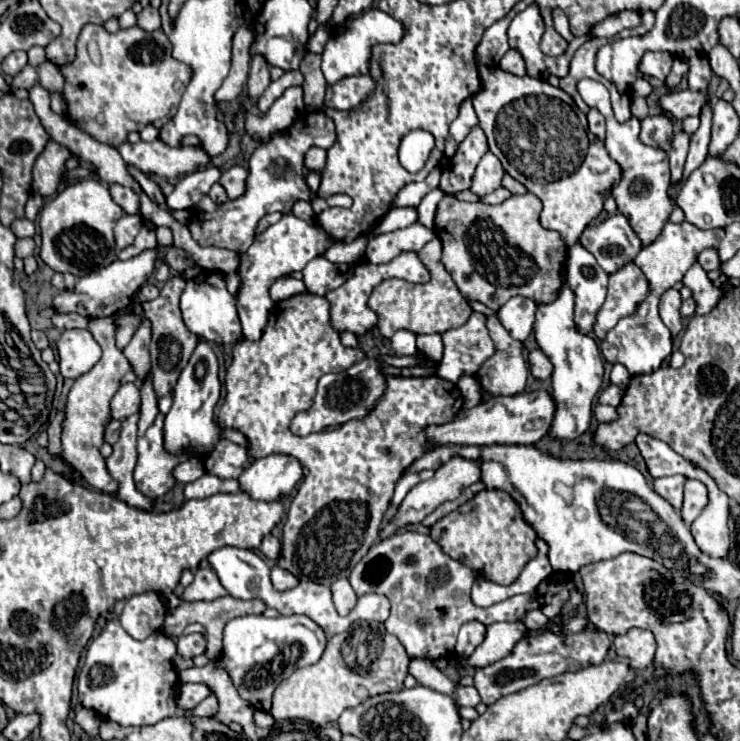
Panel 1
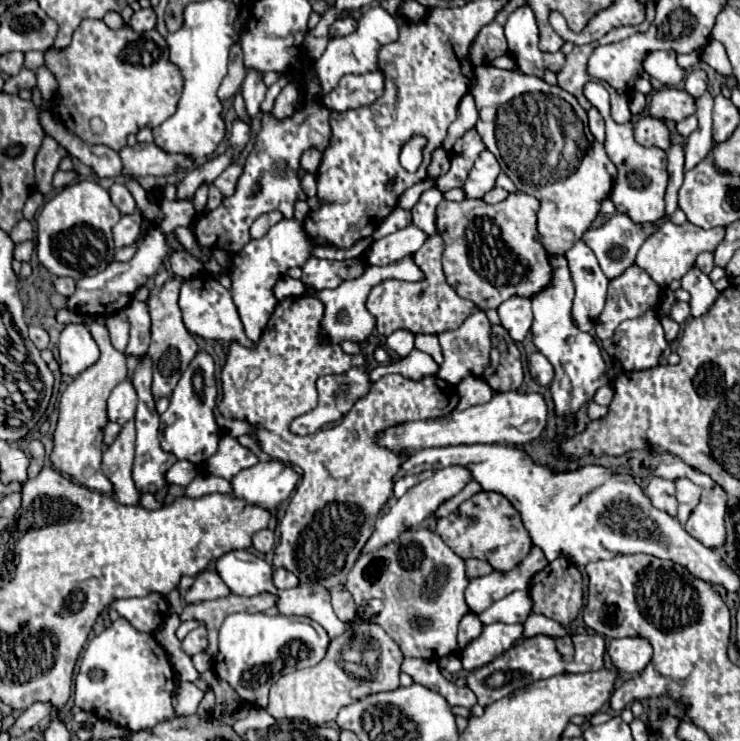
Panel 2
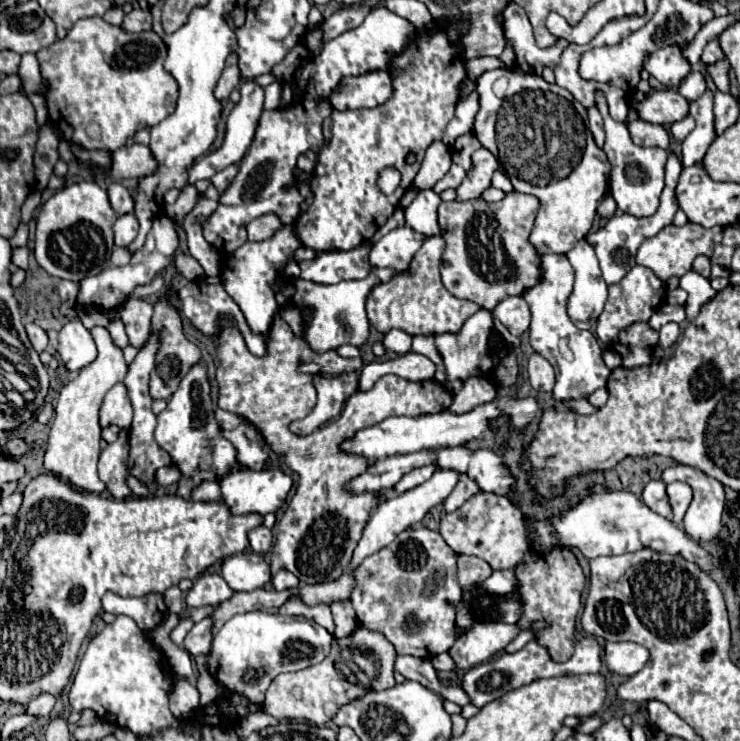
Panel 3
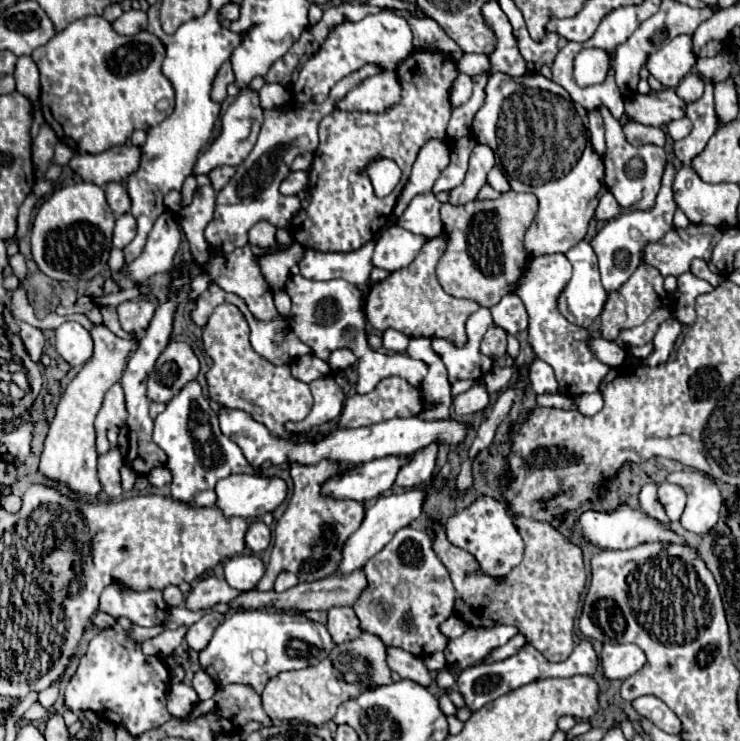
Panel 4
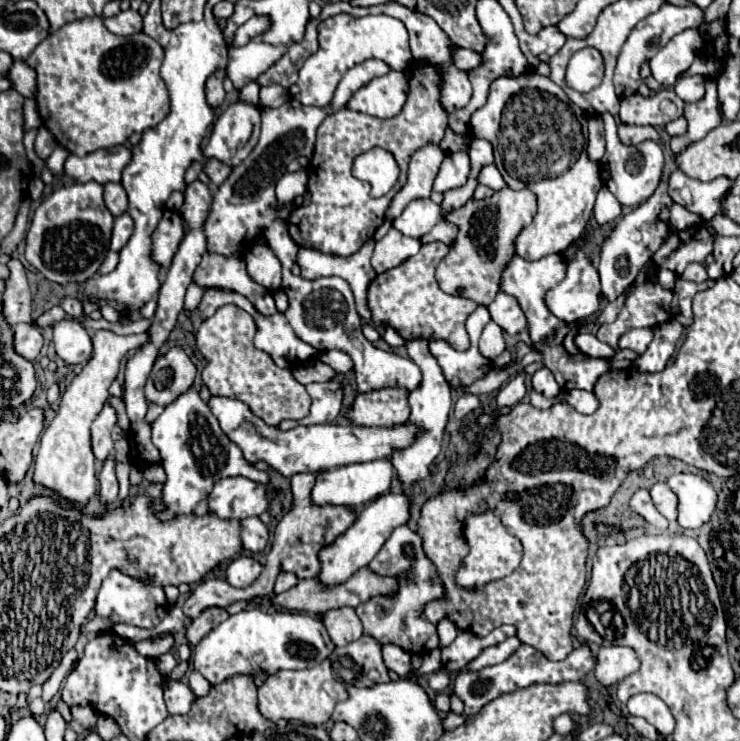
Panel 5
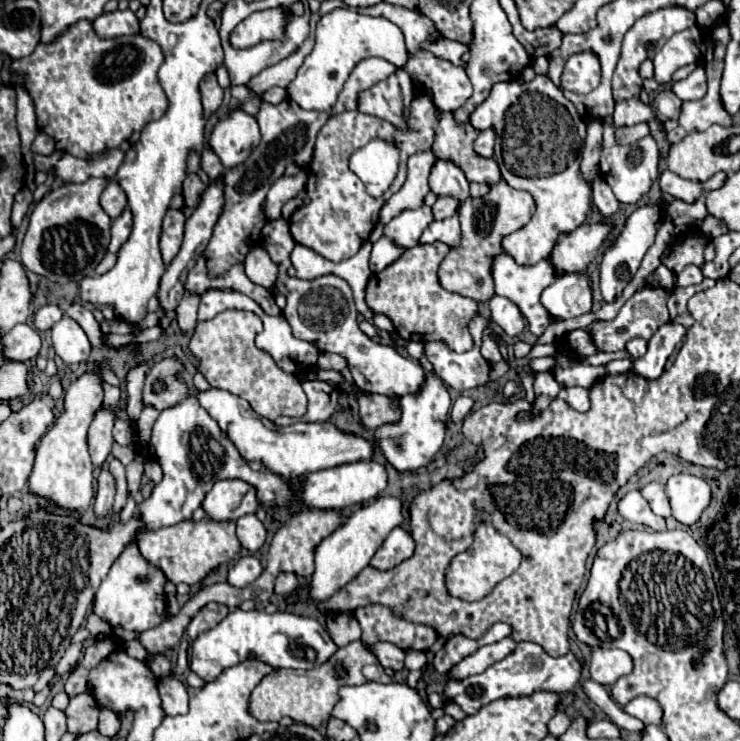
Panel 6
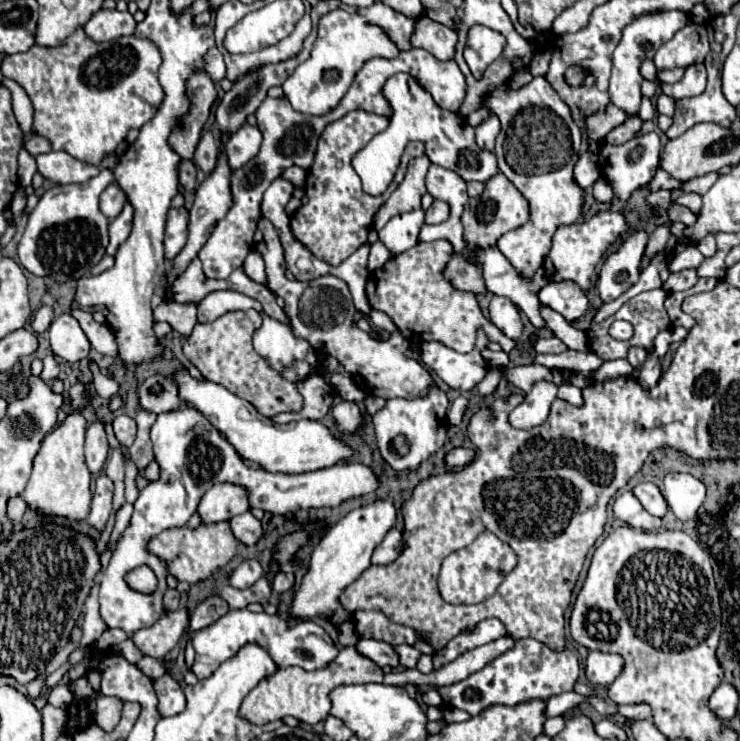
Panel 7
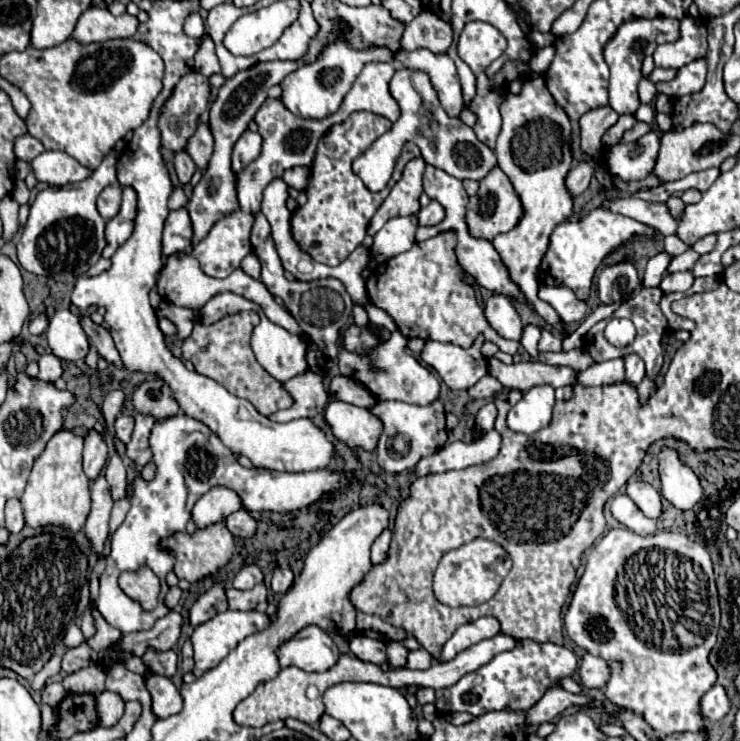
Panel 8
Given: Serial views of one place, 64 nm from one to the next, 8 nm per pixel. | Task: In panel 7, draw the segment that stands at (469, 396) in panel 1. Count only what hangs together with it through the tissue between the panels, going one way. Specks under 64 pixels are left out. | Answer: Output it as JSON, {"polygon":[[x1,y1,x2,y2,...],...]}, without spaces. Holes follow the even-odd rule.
{"polygon":[[458,396,458,398,452,402,450,410,448,410,448,422,454,424,454,426,458,426,458,424,462,422,462,416,464,416,466,408,468,408,468,398]]}

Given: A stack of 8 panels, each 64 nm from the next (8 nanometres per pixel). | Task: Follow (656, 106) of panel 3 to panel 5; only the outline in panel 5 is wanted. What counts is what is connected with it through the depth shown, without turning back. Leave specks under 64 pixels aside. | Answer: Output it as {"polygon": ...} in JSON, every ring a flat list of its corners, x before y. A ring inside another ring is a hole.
{"polygon":[[664,88,648,98,636,94,624,98,620,104,620,120,624,124,648,124,648,126,666,126,668,122,680,118,684,112,684,102,672,92,672,88]]}

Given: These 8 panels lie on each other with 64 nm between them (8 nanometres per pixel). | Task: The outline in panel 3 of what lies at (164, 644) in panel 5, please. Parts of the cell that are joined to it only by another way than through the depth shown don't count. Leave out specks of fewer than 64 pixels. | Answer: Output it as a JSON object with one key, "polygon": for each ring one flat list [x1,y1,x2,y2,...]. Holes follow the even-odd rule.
{"polygon":[[182,620,182,622,172,630,170,638,180,646,180,644,182,644,182,640,184,640,184,636,186,636,186,632,188,632,192,626,194,626,194,622,192,622,192,620]]}

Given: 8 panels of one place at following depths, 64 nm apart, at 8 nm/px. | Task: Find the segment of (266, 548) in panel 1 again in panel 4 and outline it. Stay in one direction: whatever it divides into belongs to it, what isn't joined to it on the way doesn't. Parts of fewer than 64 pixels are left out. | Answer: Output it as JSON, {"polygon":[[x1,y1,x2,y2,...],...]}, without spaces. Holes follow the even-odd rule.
{"polygon":[[260,520,250,522,250,528,246,532,246,546,254,554,258,554,258,552,266,550,268,544,270,544,270,530,268,530,268,526,264,522,260,522]]}

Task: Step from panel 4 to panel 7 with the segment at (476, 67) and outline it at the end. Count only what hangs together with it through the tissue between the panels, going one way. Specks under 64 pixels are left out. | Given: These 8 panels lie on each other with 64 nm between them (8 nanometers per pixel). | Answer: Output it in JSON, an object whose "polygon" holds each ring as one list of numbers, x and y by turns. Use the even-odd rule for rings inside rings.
{"polygon":[[420,16,416,22,416,30,412,34,412,46,414,48,424,48,430,54,434,54,438,60,452,60,454,52,456,52,456,44,458,38,452,30,448,30,446,26]]}

